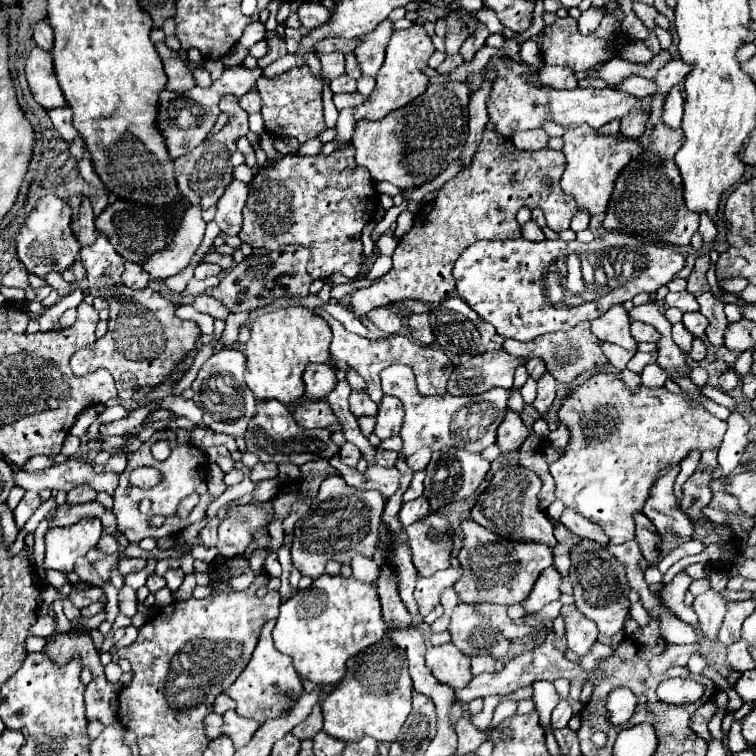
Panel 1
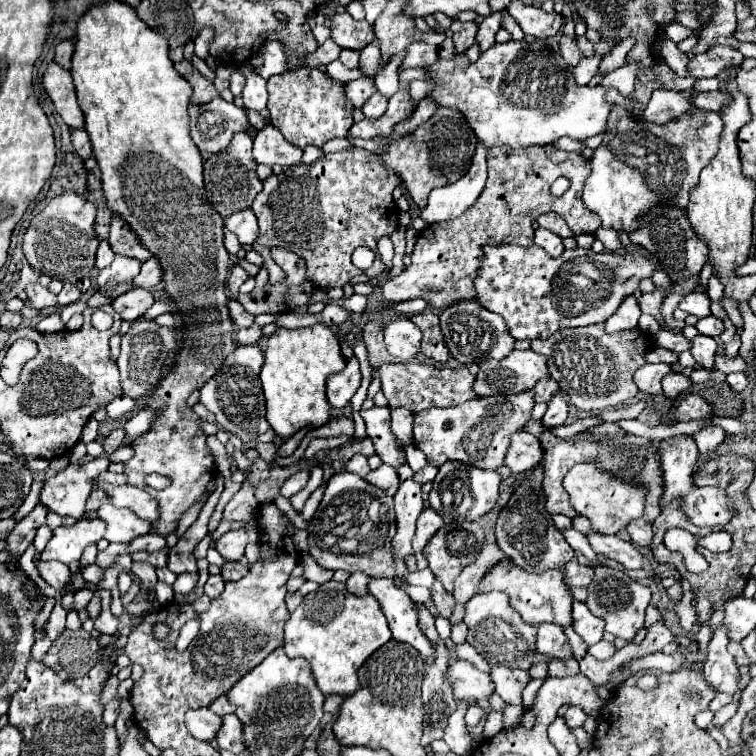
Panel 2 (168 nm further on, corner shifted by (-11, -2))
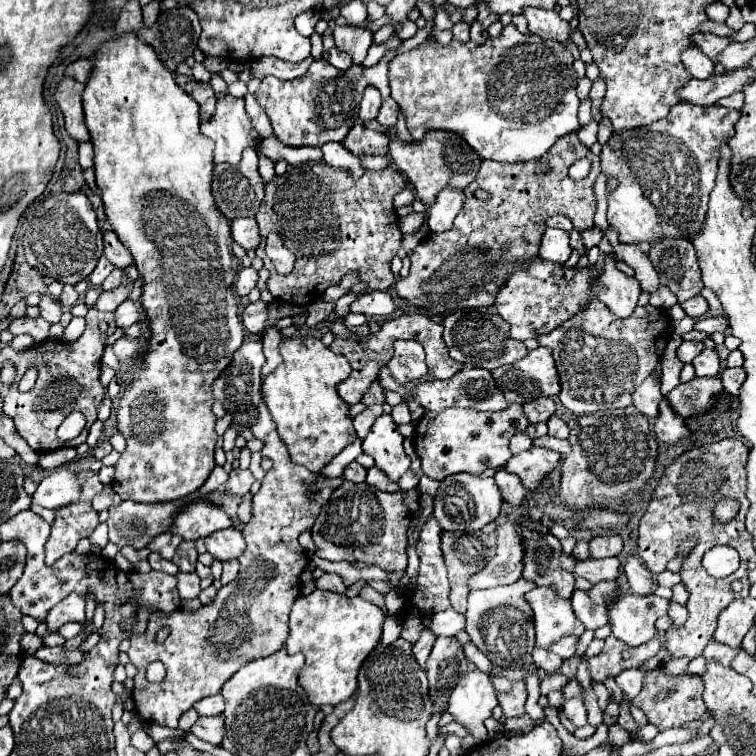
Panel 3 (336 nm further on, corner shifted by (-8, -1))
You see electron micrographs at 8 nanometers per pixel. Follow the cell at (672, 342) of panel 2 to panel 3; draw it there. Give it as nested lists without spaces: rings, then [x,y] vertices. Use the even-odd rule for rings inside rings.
[[[682,341],[682,345],[678,347],[678,359],[682,363],[692,363],[692,359],[696,355],[700,355],[704,351],[704,343],[696,343],[696,341]]]

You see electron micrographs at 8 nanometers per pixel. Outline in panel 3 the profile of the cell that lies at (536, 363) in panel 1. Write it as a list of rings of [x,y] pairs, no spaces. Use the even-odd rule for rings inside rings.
[[[540,397],[540,401],[532,401],[532,403],[524,405],[522,411],[530,423],[538,423],[538,421],[546,423],[554,415],[556,403],[550,397]]]

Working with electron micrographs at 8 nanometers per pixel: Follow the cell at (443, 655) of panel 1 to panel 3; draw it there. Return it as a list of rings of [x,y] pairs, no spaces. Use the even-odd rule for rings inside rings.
[[[470,671],[452,689],[448,699],[448,713],[456,723],[464,725],[480,745],[488,741],[484,721],[492,715],[492,709],[496,705],[498,697],[488,675],[482,671]]]

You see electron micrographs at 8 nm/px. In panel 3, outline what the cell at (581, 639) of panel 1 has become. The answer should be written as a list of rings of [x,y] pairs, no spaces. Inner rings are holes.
[[[576,589],[574,595],[572,595],[572,607],[574,607],[576,617],[584,623],[586,629],[594,631],[594,629],[598,629],[598,627],[608,623],[608,607],[594,603],[590,599],[588,591]]]

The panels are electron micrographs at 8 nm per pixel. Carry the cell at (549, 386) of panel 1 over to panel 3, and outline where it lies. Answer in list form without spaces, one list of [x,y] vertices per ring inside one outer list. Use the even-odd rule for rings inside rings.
[[[552,417],[548,421],[548,435],[552,437],[558,437],[558,439],[568,439],[568,425],[560,419],[560,417]]]

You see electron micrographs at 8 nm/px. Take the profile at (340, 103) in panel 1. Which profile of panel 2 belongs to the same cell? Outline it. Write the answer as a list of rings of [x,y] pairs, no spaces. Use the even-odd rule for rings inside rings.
[[[375,92],[365,104],[363,104],[363,114],[367,116],[367,118],[379,118],[379,114],[383,114],[383,110],[387,108],[387,98],[383,96],[383,94],[379,94],[379,92]]]

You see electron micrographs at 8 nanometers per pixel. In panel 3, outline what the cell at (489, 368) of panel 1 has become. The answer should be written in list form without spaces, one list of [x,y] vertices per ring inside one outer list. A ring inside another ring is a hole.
[[[538,347],[528,357],[492,371],[492,377],[504,389],[510,403],[524,405],[538,397],[556,397],[560,379],[548,347]]]

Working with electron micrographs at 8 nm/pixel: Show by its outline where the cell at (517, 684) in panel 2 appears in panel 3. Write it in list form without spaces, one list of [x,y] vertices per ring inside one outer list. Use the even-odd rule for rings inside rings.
[[[514,681],[512,685],[512,691],[510,693],[498,693],[498,699],[500,699],[500,705],[504,709],[504,715],[506,717],[520,717],[524,715],[524,705],[526,705],[526,685],[524,681]]]

